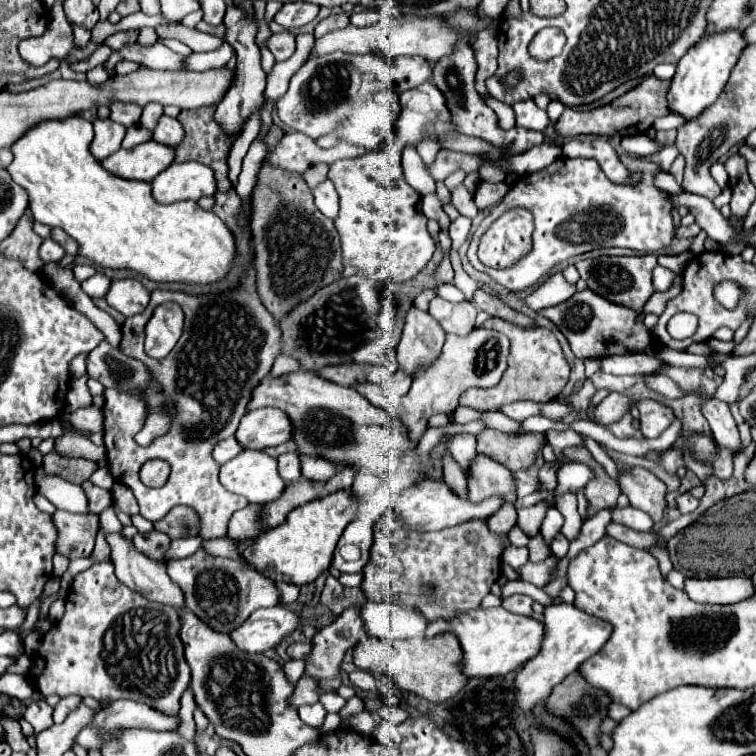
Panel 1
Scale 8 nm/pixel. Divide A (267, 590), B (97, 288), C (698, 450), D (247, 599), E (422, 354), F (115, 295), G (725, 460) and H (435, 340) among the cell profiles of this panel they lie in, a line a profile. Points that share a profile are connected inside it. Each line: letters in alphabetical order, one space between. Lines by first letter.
A D
B
C G
E H
F

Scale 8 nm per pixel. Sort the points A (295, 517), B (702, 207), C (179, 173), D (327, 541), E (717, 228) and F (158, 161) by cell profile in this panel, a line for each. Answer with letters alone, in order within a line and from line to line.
A D
B E
C
F

